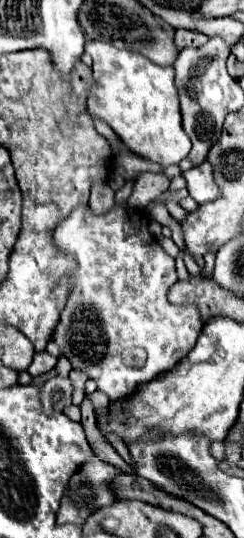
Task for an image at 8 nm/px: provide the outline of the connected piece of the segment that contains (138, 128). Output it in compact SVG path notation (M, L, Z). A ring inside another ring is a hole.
M88 41L86 53L94 59L94 87L88 93L88 111L106 121L126 147L140 157L156 161L162 167L188 157L192 143L182 129L174 69L158 67L134 51L116 49L102 41Z

